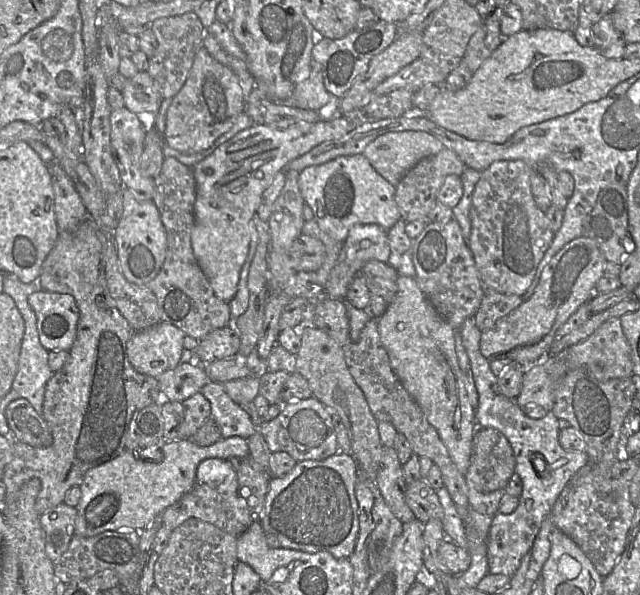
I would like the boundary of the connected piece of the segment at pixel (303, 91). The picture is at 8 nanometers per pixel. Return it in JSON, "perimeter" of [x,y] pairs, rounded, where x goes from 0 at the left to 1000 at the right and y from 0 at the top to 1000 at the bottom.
{"perimeter":[[[488,103],[483,128],[461,145],[448,170],[439,173],[467,183],[497,187],[513,173],[514,166],[516,156],[508,148],[502,113]]]}

